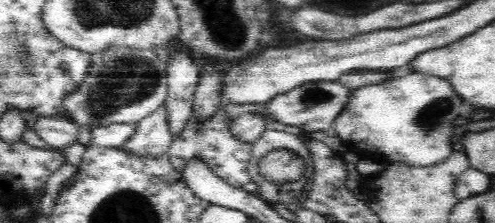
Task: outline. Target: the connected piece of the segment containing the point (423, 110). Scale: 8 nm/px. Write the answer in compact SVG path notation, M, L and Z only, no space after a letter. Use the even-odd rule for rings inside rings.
M411 72L398 79L367 85L352 90L347 106L332 122L332 129L349 149L363 157L370 157L386 164L401 163L410 167L430 167L448 159L457 149L458 138L453 134L452 121L461 116L468 116L472 108L456 93L447 79L438 75L422 75Z

